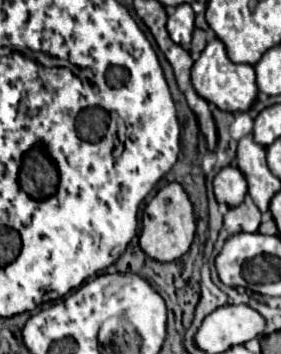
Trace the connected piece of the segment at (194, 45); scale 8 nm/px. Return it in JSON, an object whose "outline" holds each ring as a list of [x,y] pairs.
{"outline":[[[195,29],[193,41],[191,41],[191,55],[199,57],[199,53],[205,49],[205,45],[207,45],[207,33],[203,29]]]}

